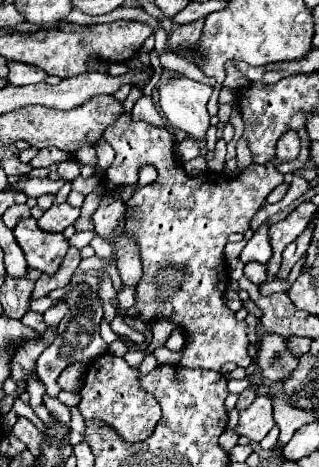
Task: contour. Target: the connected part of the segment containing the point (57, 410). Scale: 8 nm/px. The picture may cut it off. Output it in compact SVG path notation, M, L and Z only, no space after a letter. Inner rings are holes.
M47 394L44 395L44 403L50 413L57 417L64 427L70 429L71 414L69 408L57 398L51 398Z

